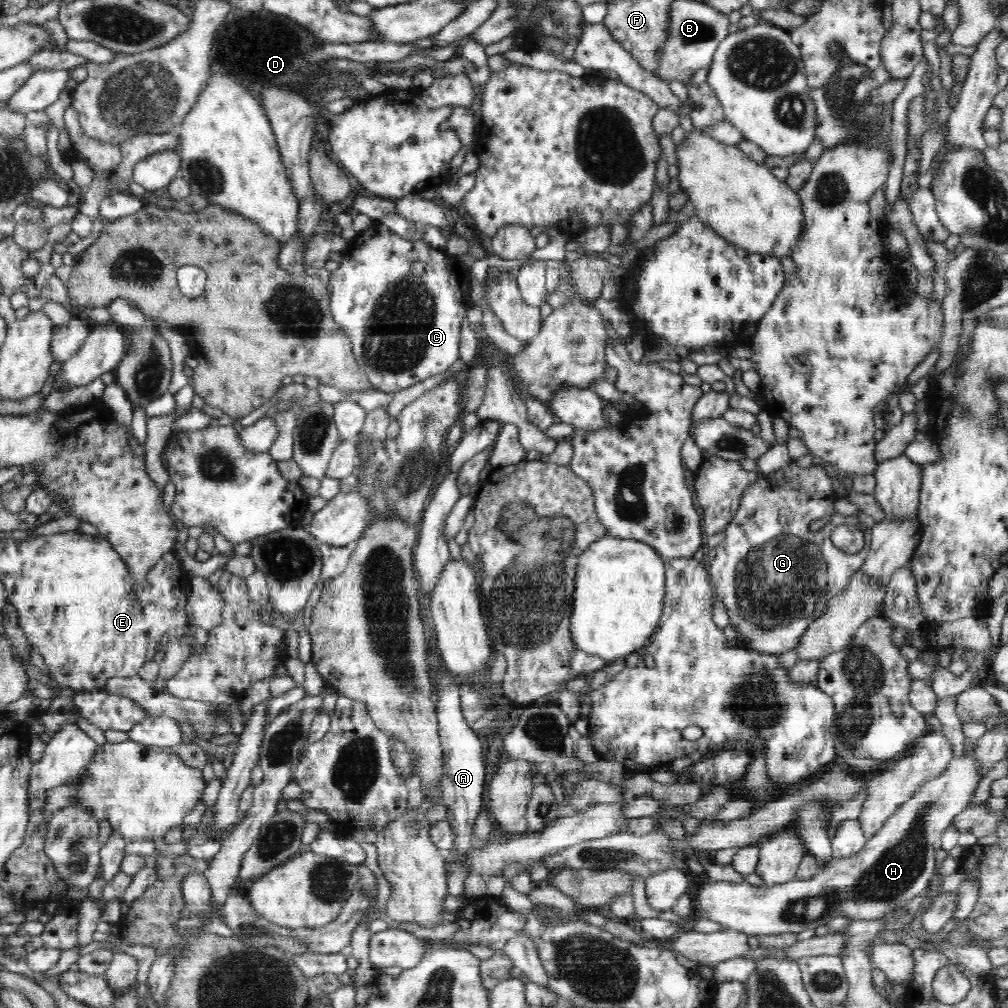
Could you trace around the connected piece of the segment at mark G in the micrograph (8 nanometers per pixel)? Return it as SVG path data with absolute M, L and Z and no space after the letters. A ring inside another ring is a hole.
M791 460L774 472L759 473L758 480L744 492L738 510L734 512L736 524L727 524L724 539L712 550L707 550L705 565L715 598L724 604L730 617L729 624L738 636L745 638L746 646L752 650L781 655L795 649L800 638L806 634L808 626L824 615L830 600L844 590L852 576L866 562L870 552L871 528L861 523L858 517L836 513L833 510L836 498L832 479L823 466L814 464L803 468L796 465L795 460ZM780 516L784 516L784 524L776 524ZM821 518L828 520L824 527L819 531L809 531L810 522ZM840 524L856 526L864 533L865 546L858 554L846 554L832 543L830 536ZM758 532L766 532L766 536L758 538ZM778 534L782 536L782 540L768 540Z

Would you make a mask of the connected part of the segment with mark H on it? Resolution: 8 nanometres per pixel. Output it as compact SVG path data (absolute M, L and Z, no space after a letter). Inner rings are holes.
M964 753L961 757L953 757L953 759L948 763L946 770L939 774L934 780L929 780L927 783L924 783L918 792L914 793L914 796L911 796L910 799L906 800L904 804L901 804L893 813L892 816L889 816L884 822L882 828L880 828L879 832L876 832L876 835L873 838L868 839L868 842L864 844L864 848L860 850L860 852L856 852L854 856L848 856L848 858L832 858L832 860L828 860L828 864L822 864L820 870L812 876L812 878L808 878L808 880L798 880L794 879L782 884L773 884L766 885L763 884L761 886L753 886L746 881L742 883L736 882L728 882L728 881L704 881L702 886L699 889L698 895L696 896L696 900L694 902L695 907L695 915L698 918L708 918L708 920L713 920L718 924L721 924L725 928L730 928L732 930L736 930L738 932L742 932L746 935L772 935L772 934L784 934L786 932L797 934L800 931L806 930L807 928L818 928L818 926L822 926L822 924L828 924L835 915L850 917L851 919L860 919L860 920L876 920L882 918L887 912L894 910L896 908L900 908L904 906L908 902L908 900L912 900L912 898L916 898L919 894L922 894L926 888L928 888L928 882L930 882L930 878L934 876L934 872L936 870L936 859L935 852L941 846L941 837L943 833L947 831L947 829L953 824L953 820L956 815L959 815L965 808L968 806L968 802L974 798L974 792L976 792L976 786L978 786L978 782L980 782L980 769L978 769L978 761L974 759L974 755L969 753Z

